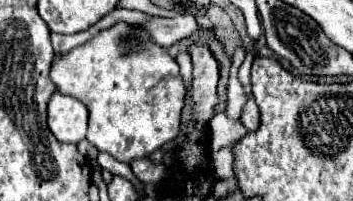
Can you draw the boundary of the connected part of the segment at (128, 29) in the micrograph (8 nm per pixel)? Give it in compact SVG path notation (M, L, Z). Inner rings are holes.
M119 21L69 53L55 55L49 75L59 93L79 99L89 109L87 141L117 161L147 157L179 133L187 93L179 65L139 25Z

